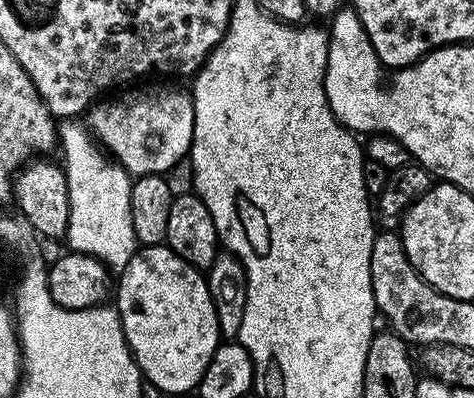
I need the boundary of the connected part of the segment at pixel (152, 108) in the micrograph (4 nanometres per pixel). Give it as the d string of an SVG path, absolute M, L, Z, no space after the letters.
M186 89L139 90L136 94L110 98L96 102L87 111L85 122L96 143L128 174L166 175L173 164L188 157L193 140L195 103Z

